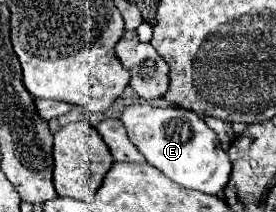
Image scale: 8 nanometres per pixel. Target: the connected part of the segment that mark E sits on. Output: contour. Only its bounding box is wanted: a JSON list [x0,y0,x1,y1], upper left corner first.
[121,105,231,195]

